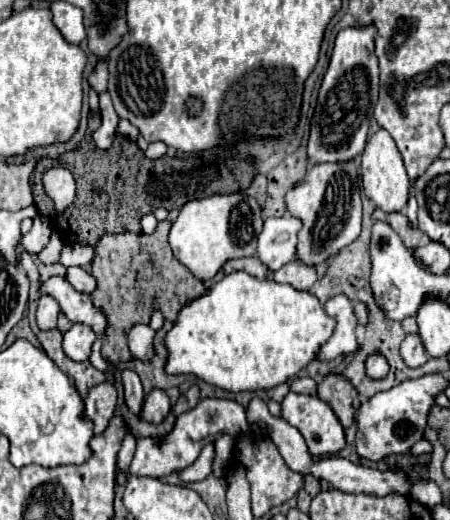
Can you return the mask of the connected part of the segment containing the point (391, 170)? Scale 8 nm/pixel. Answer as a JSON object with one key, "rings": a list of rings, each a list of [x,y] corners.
{"rings":[[[380,128],[376,134],[372,134],[366,142],[366,150],[362,152],[362,184],[366,196],[384,212],[398,212],[406,206],[408,200],[408,176],[404,170],[402,156],[396,148],[396,142],[392,140],[390,132],[384,132]]]}

